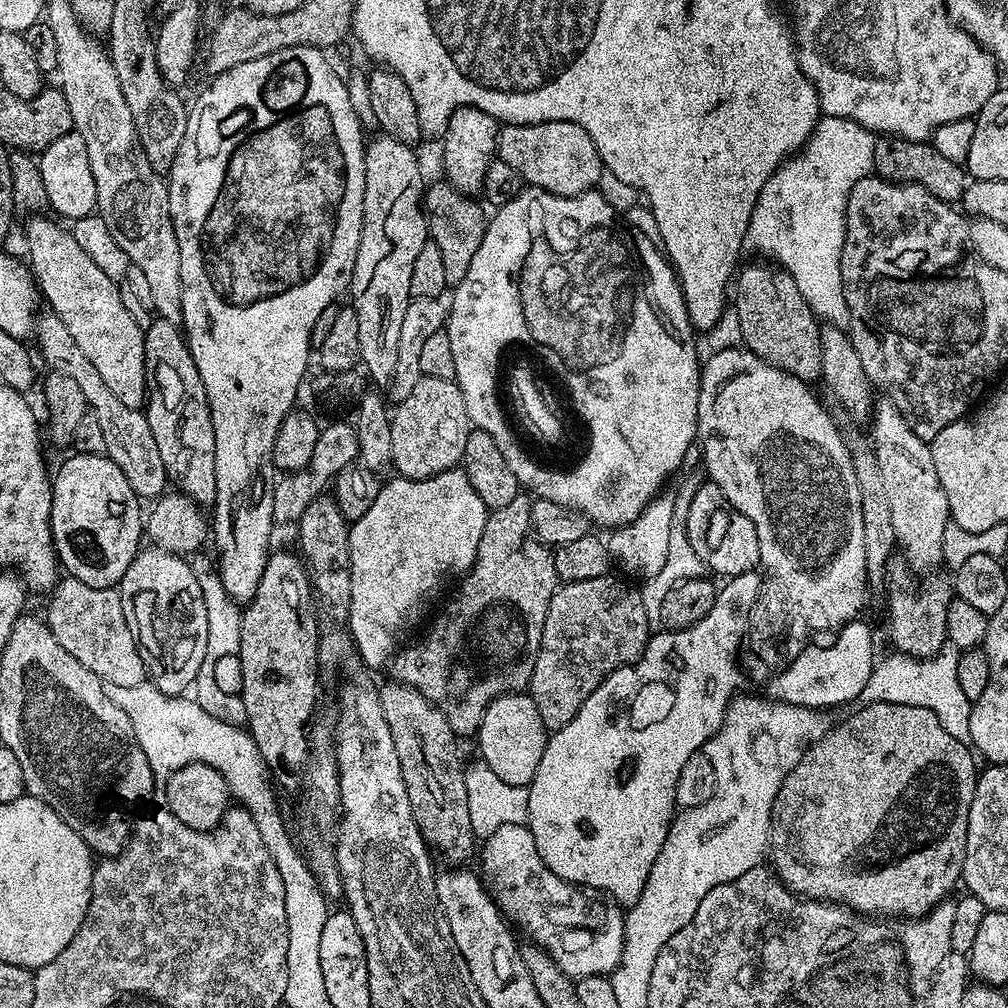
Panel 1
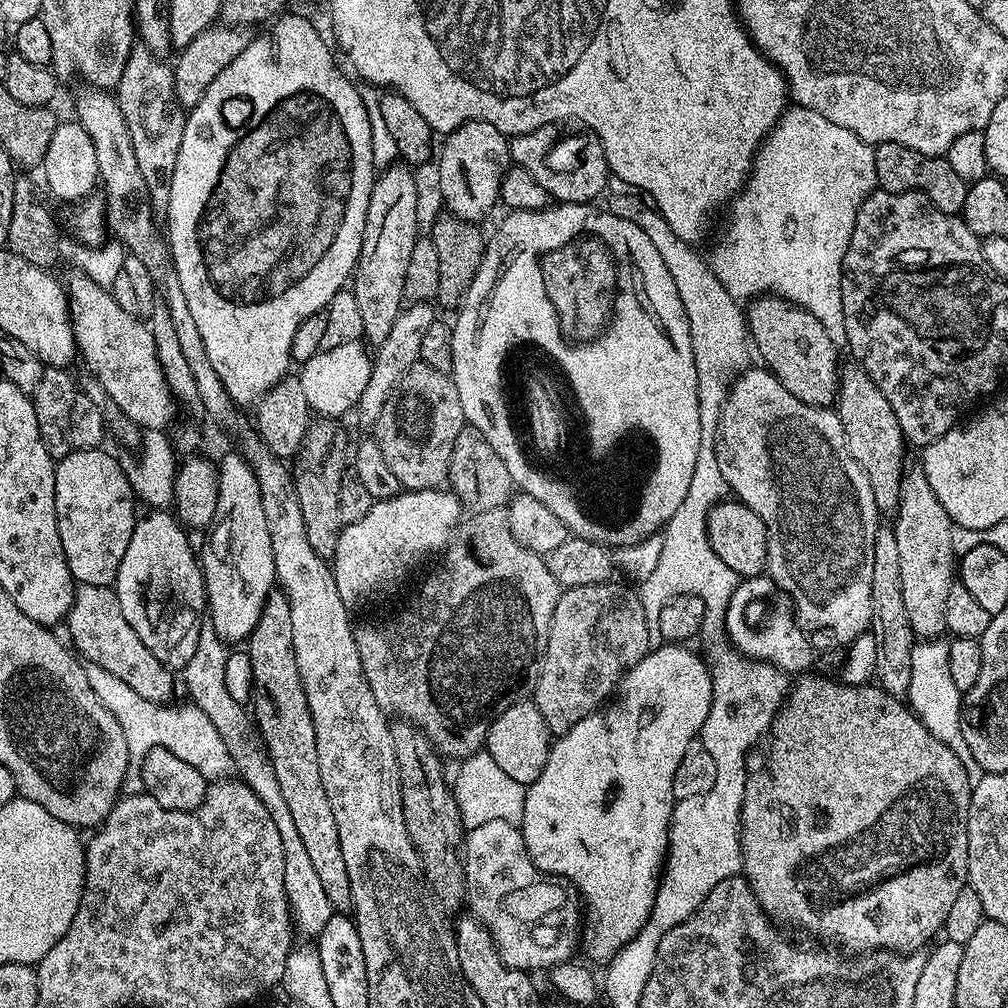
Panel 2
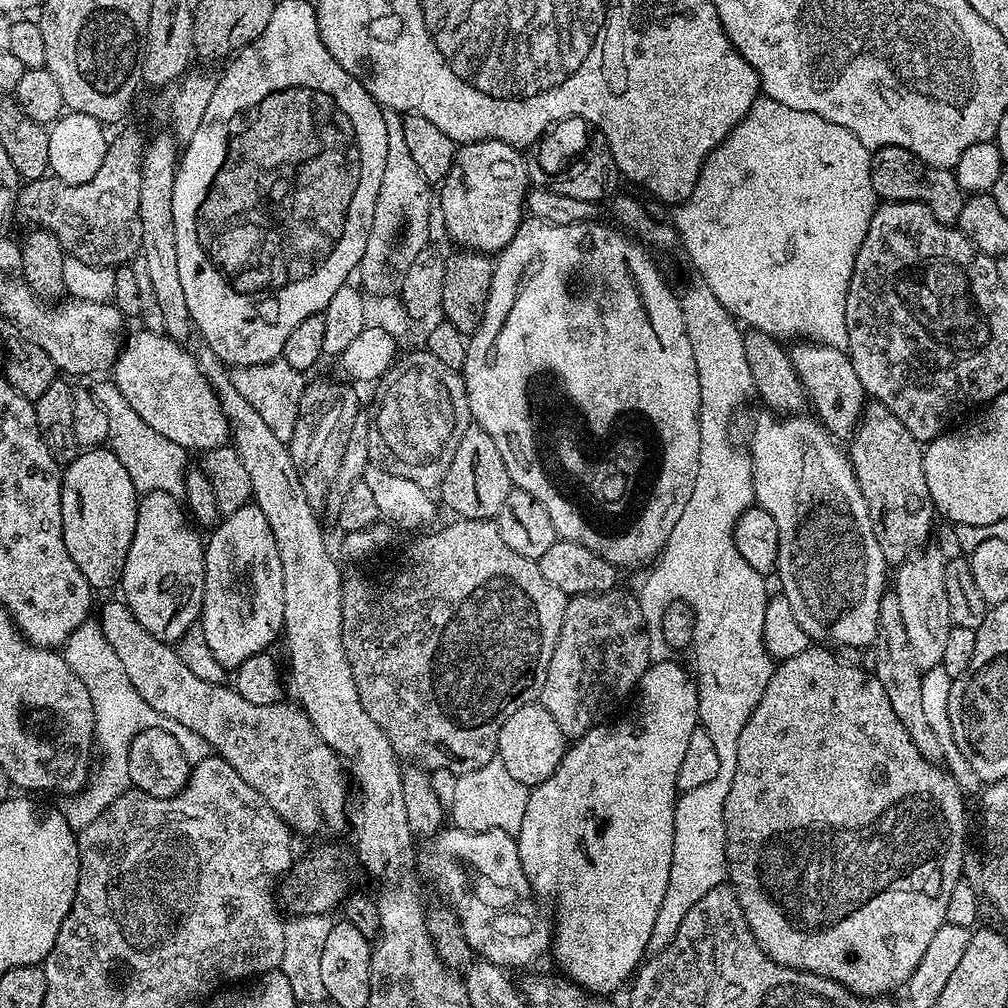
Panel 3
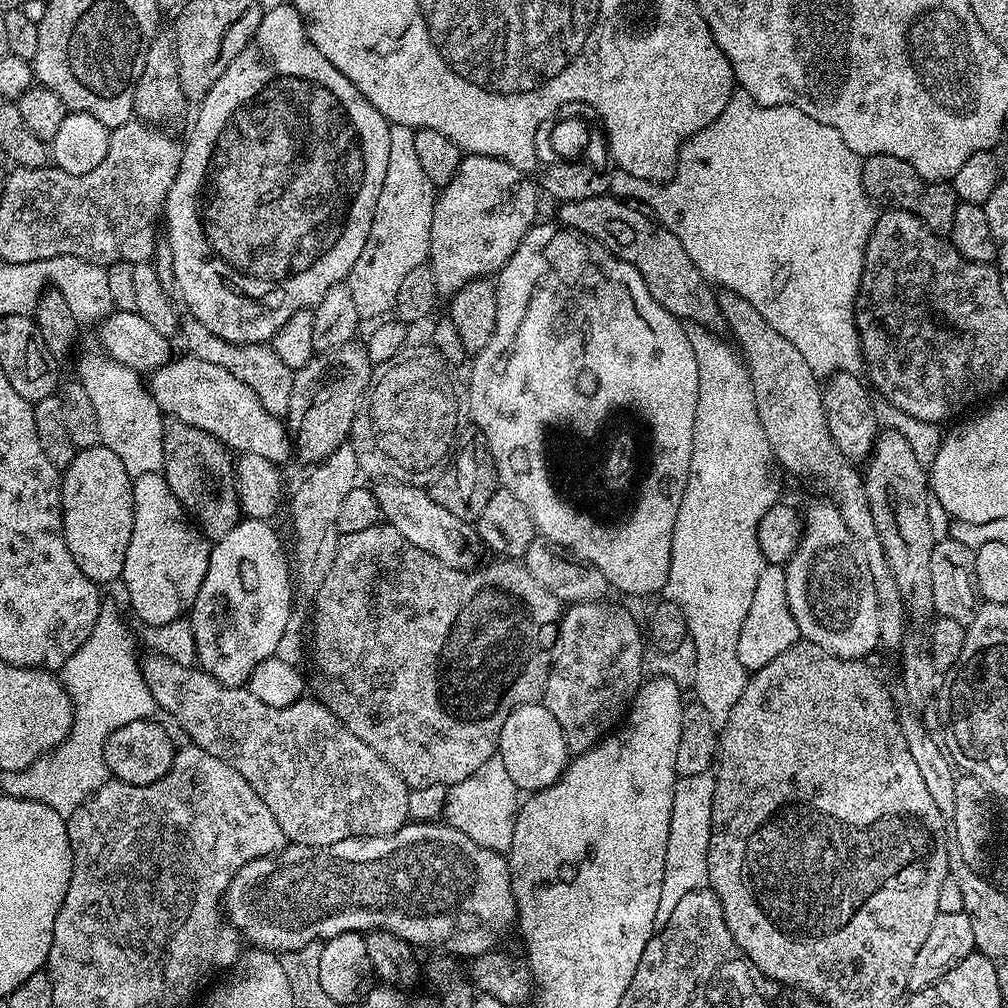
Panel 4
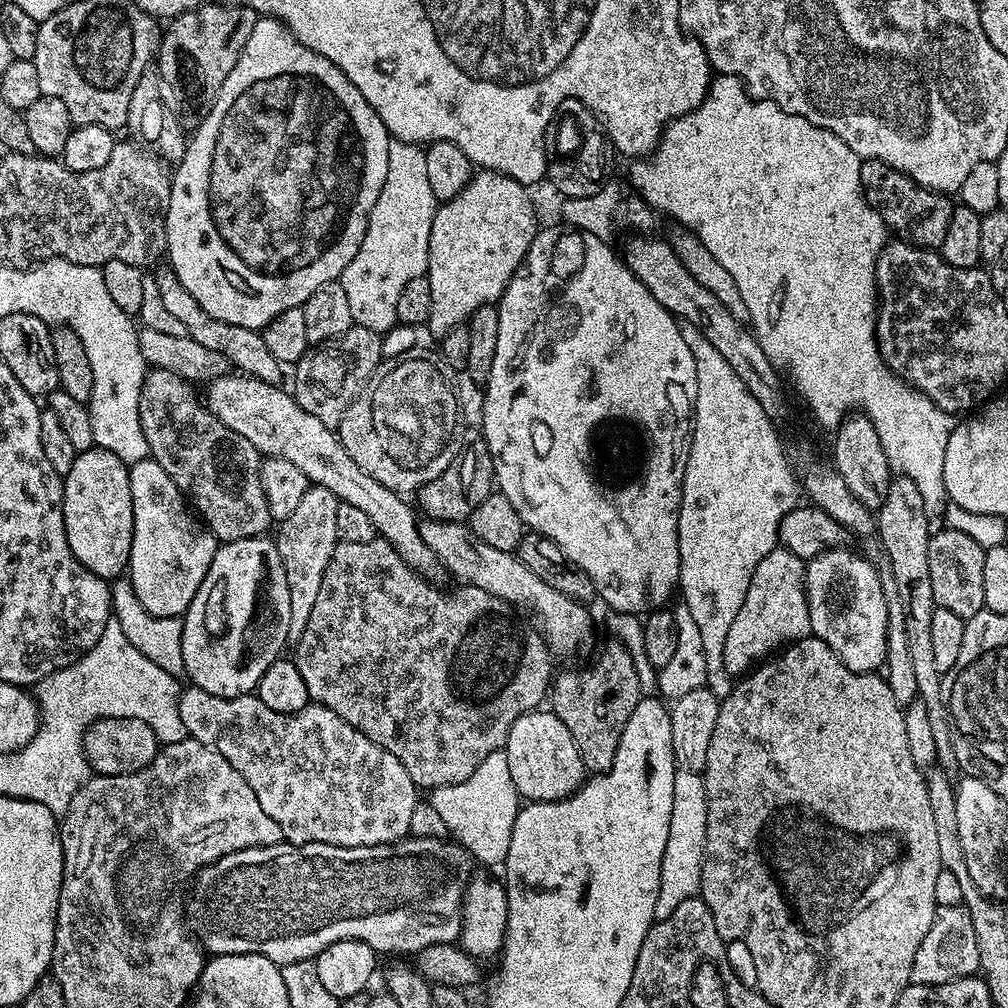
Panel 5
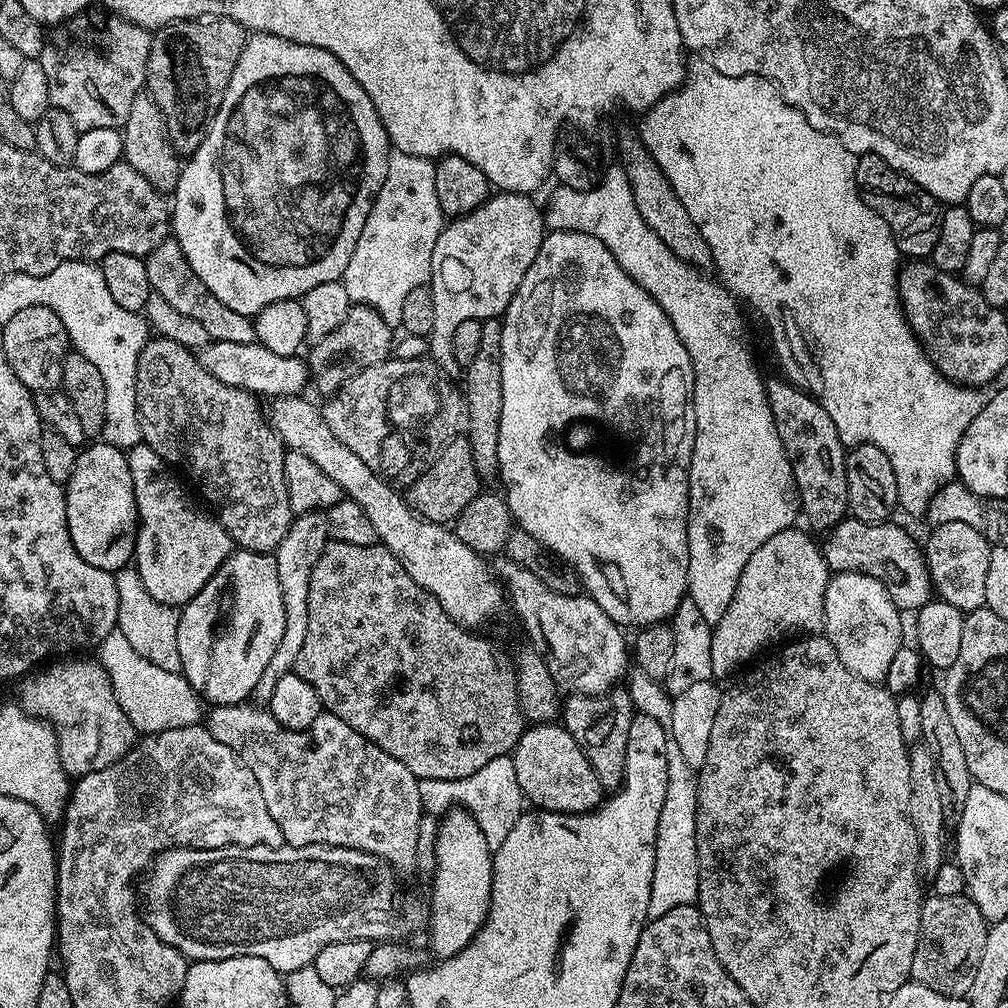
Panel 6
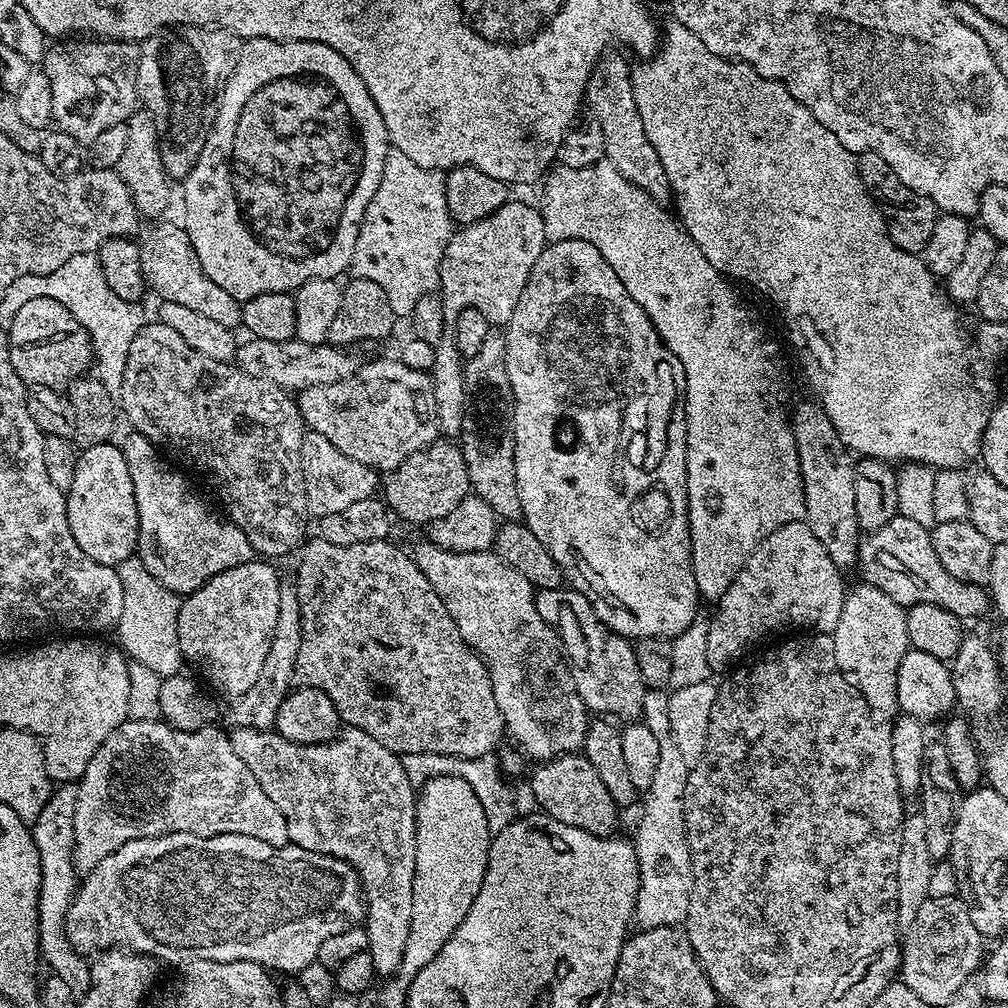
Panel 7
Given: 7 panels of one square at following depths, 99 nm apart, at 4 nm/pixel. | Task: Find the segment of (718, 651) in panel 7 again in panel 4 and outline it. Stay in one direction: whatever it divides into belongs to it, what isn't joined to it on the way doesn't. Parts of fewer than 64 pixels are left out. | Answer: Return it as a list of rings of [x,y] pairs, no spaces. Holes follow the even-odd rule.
[[[765,566],[758,578],[758,586],[754,589],[750,614],[746,614],[746,622],[742,622],[742,634],[738,638],[738,662],[742,662],[749,673],[756,672],[762,666],[774,662],[782,650],[790,650],[790,646],[801,639],[798,622],[794,622],[794,614],[790,614],[783,567]]]

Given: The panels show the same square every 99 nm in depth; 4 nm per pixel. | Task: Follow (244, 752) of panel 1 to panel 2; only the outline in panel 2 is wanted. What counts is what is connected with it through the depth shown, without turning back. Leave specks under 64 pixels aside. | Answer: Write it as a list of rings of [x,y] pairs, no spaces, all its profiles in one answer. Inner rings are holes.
[[[88,662],[84,664],[84,669],[102,706],[106,706],[106,710],[110,710],[110,714],[118,718],[122,734],[126,734],[129,757],[143,757],[151,748],[165,744],[178,754],[178,758],[182,758],[182,762],[190,762],[190,766],[197,768],[209,782],[219,782],[233,775],[230,750],[226,750],[222,734],[218,734],[214,722],[210,722],[210,718],[206,718],[206,714],[202,714],[202,710],[195,704],[184,702],[181,708],[155,704],[142,698],[142,694],[134,694],[134,690],[130,690],[130,686],[122,682],[122,678],[114,678],[114,674],[110,674],[110,670],[102,670],[102,666]]]

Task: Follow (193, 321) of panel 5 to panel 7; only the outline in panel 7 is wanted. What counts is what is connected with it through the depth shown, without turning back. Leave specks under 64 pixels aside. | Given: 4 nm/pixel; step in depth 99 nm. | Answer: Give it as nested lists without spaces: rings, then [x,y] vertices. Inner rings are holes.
[[[157,223],[148,232],[145,240],[139,241],[140,257],[142,258],[142,274],[144,283],[149,289],[157,292],[160,300],[179,302],[197,314],[218,322],[221,326],[236,330],[241,327],[241,301],[235,300],[222,286],[217,286],[206,278],[206,270],[202,270],[202,262],[198,262],[198,254],[190,242],[190,234],[183,223]],[[157,227],[157,228],[156,228]]]

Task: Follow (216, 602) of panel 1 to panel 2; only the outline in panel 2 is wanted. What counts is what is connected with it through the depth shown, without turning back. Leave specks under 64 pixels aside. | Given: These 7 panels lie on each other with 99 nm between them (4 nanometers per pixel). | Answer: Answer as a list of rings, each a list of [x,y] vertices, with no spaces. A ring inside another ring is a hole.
[[[205,622],[200,628],[198,650],[194,650],[194,658],[182,669],[184,684],[188,687],[187,699],[214,722],[218,734],[222,734],[222,742],[226,742],[226,750],[230,750],[232,767],[238,773],[239,779],[254,794],[258,794],[258,802],[266,806],[270,818],[274,818],[274,826],[278,826],[278,834],[282,837],[282,862],[284,863],[284,889],[288,899],[288,907],[292,914],[292,922],[297,933],[304,936],[319,937],[322,926],[330,922],[333,910],[330,898],[326,898],[326,889],[323,888],[318,874],[306,851],[306,845],[298,834],[294,817],[290,814],[286,797],[278,786],[278,778],[274,774],[274,766],[264,748],[264,741],[260,739],[259,731],[253,717],[248,716],[245,705],[234,702],[230,690],[226,690],[226,658],[230,648],[220,635],[214,630],[210,622]]]

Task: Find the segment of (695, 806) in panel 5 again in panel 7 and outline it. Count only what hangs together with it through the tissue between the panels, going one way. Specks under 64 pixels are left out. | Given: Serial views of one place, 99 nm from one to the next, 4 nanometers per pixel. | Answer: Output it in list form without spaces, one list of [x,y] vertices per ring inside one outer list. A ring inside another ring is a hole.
[[[664,750],[661,751],[660,757],[658,758],[658,766],[654,772],[654,778],[651,783],[646,786],[645,794],[642,796],[642,804],[644,800],[644,809],[640,812],[640,825],[636,828],[636,836],[634,835],[634,843],[636,845],[636,857],[640,862],[640,894],[636,901],[636,915],[635,919],[640,920],[639,927],[641,929],[646,928],[657,928],[658,926],[670,926],[671,924],[680,926],[689,919],[692,911],[692,847],[688,841],[688,831],[686,830],[686,822],[684,821],[684,795],[686,794],[686,782],[688,781],[688,774],[690,766],[682,758],[682,754],[678,754],[675,750]]]

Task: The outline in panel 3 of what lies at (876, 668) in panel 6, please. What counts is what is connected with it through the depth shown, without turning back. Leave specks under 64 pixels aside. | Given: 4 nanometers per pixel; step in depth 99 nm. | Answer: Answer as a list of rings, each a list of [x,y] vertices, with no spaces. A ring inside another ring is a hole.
[[[768,410],[760,413],[752,420],[752,437],[746,445],[746,452],[752,458],[753,494],[755,503],[778,526],[778,562],[776,572],[780,576],[782,594],[790,602],[790,610],[794,610],[794,618],[798,626],[809,638],[816,642],[823,642],[828,646],[841,644],[844,648],[864,648],[876,643],[878,630],[878,602],[882,602],[886,585],[884,585],[884,571],[889,571],[890,565],[884,561],[882,546],[878,546],[878,538],[874,538],[874,530],[870,526],[870,510],[866,498],[862,494],[862,486],[858,486],[856,471],[852,469],[852,462],[848,459],[847,451],[833,437],[828,435],[824,425],[819,420],[808,414],[773,414]]]

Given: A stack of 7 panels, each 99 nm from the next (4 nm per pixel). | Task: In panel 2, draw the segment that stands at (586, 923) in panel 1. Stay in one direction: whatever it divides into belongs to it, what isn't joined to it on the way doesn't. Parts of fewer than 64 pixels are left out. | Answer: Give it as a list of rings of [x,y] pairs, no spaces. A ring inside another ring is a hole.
[[[492,821],[467,829],[462,855],[467,907],[494,938],[506,966],[549,970],[576,956],[582,940],[582,897],[569,880],[536,869],[519,827]]]

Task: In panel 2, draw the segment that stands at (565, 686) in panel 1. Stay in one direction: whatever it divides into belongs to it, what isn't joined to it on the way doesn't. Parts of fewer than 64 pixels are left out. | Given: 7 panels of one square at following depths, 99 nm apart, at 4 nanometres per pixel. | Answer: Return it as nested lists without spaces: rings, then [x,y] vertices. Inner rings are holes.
[[[616,583],[563,589],[554,606],[554,618],[550,622],[548,645],[544,651],[538,686],[530,697],[532,703],[538,706],[538,714],[542,714],[553,737],[566,735],[574,726],[578,726],[578,722],[582,722],[582,718],[603,709],[609,697],[617,691],[625,672],[642,662],[642,658],[653,647],[654,632],[648,627],[646,610],[642,610],[639,595],[633,589],[631,592],[627,583]]]

